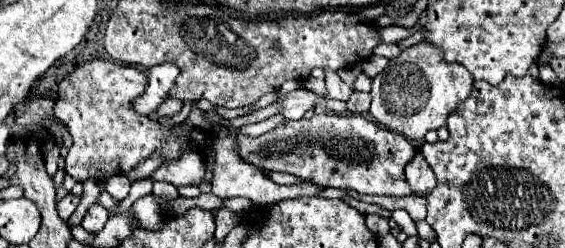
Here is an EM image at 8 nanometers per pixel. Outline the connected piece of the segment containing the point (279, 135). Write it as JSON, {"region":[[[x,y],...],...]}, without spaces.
{"region":[[[314,115],[312,119],[300,119],[300,121],[286,121],[278,127],[274,127],[268,133],[262,133],[258,137],[248,137],[240,131],[236,131],[238,139],[238,153],[248,161],[250,165],[262,169],[262,171],[282,171],[296,177],[302,177],[306,181],[318,183],[322,187],[338,187],[338,189],[352,189],[360,195],[410,195],[412,189],[408,181],[404,179],[404,167],[414,157],[414,145],[400,133],[388,131],[380,127],[378,123],[366,119],[364,115]]]}

